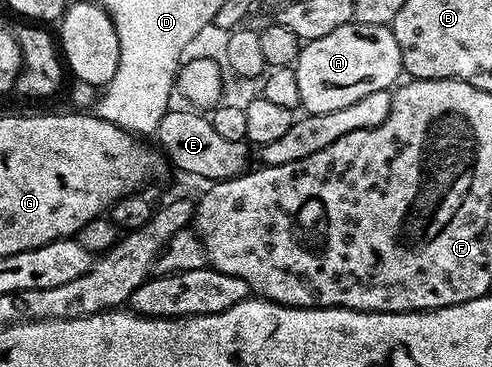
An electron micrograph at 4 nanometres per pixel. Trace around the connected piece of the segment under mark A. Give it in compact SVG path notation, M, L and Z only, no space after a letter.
M353 20L327 36L303 43L294 69L302 92L300 106L307 113L338 112L338 108L355 104L370 92L392 90L402 78L402 56L389 27Z

